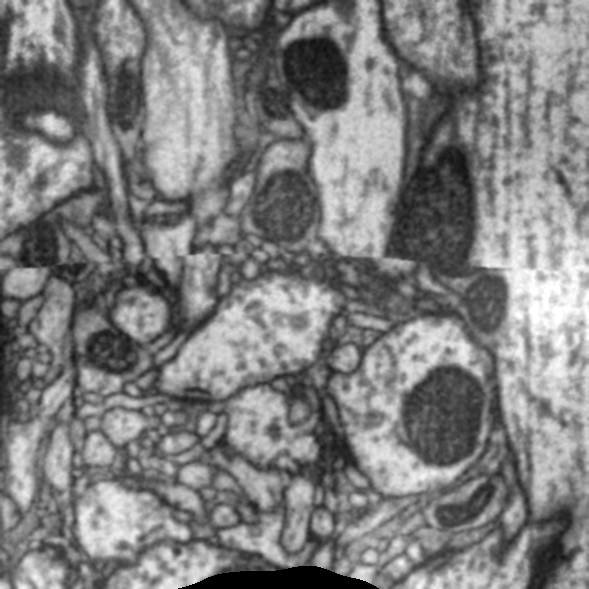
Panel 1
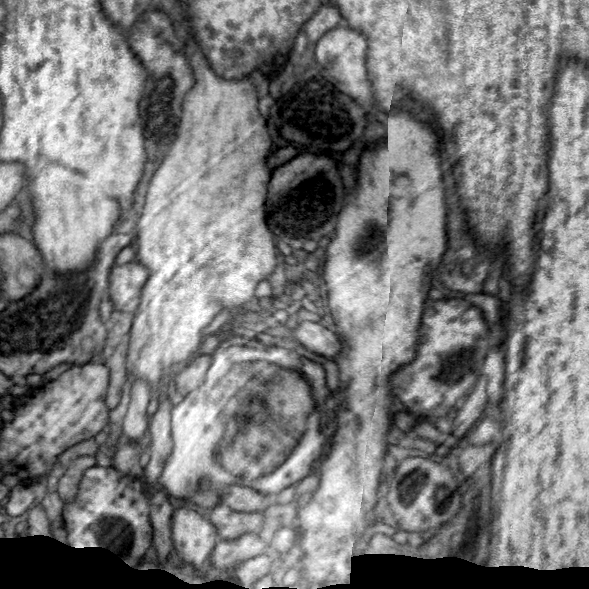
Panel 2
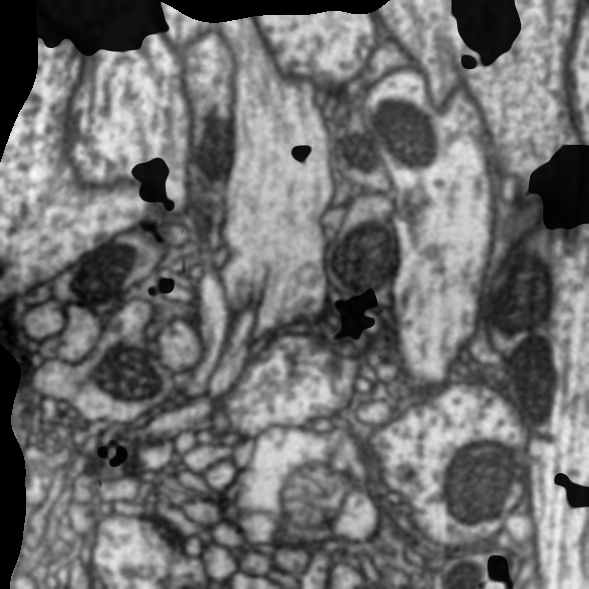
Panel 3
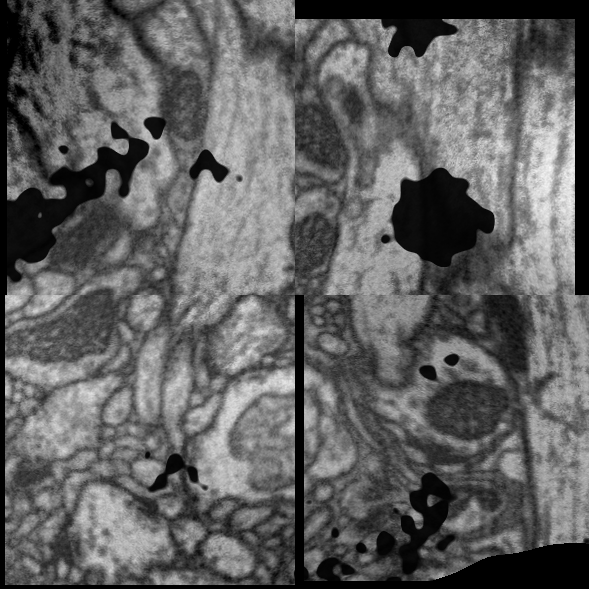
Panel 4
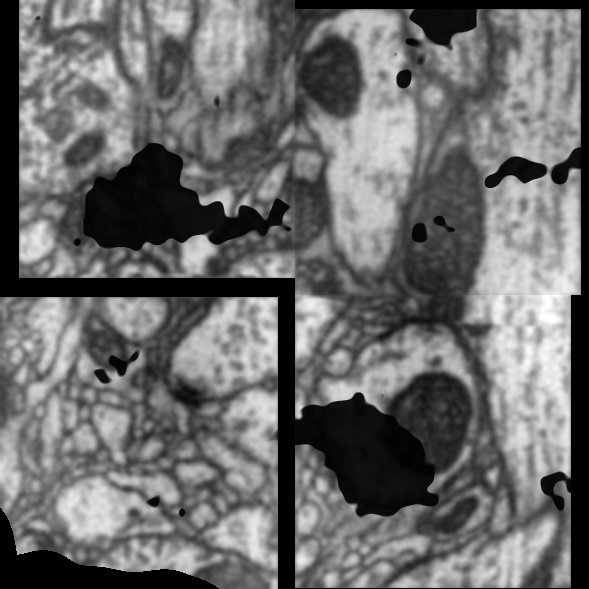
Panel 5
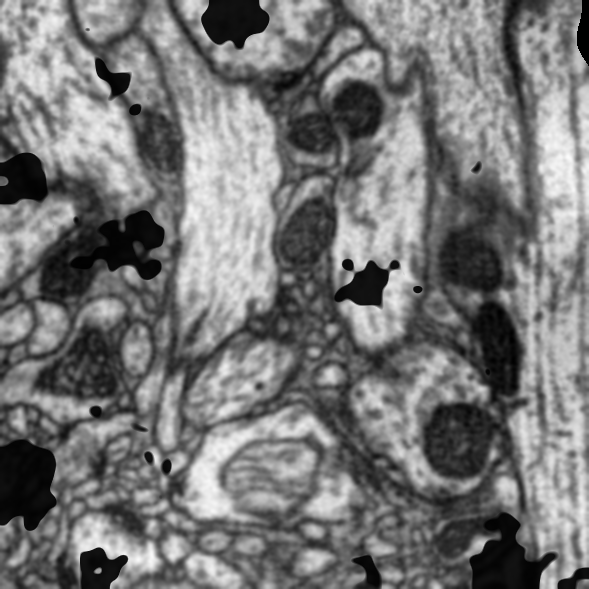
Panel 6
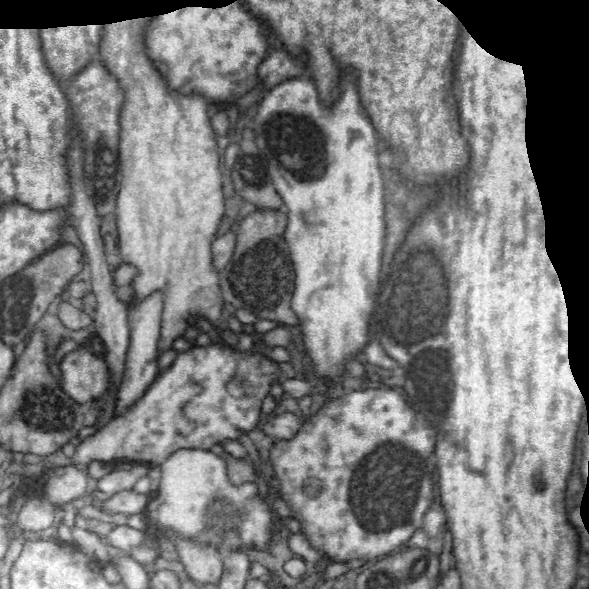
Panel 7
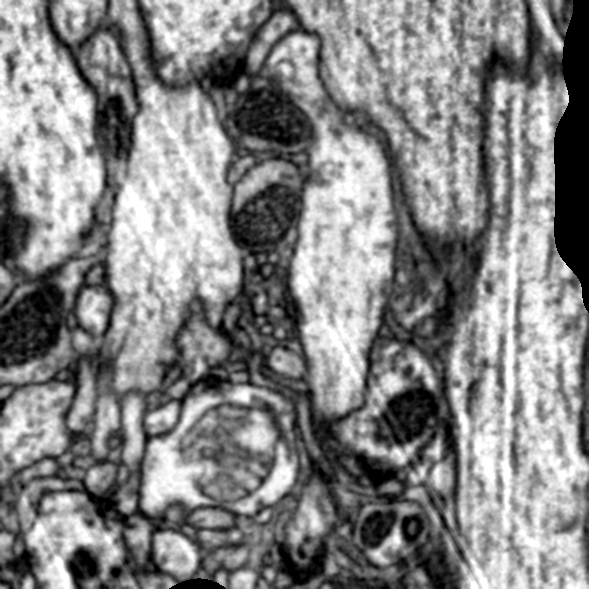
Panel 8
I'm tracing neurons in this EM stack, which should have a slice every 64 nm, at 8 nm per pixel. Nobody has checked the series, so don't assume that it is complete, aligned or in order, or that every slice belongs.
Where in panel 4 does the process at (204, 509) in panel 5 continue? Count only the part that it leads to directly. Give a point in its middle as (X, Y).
(242, 520)

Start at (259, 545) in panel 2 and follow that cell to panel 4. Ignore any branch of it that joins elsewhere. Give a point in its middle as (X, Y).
(320, 518)

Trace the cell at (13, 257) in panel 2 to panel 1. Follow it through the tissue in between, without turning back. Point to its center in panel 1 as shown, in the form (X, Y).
(53, 324)

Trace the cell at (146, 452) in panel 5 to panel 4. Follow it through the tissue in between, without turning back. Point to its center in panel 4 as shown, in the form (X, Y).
(198, 419)

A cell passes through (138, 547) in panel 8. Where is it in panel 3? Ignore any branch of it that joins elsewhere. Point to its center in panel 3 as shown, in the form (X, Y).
(220, 566)

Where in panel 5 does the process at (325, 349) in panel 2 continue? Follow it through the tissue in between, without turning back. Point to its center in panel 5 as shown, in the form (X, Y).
(339, 362)

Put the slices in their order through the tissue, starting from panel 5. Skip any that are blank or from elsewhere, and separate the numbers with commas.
5, 1, 7, 3, 6, 4, 8, 2

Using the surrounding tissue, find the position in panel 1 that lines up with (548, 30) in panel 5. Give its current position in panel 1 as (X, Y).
(528, 5)

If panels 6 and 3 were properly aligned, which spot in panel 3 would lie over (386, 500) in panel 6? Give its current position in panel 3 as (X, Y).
(403, 532)

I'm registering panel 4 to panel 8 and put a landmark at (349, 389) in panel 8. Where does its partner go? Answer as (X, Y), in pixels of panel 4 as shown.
(400, 370)

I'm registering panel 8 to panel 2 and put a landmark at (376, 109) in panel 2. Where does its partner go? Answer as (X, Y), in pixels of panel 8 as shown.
(332, 114)

